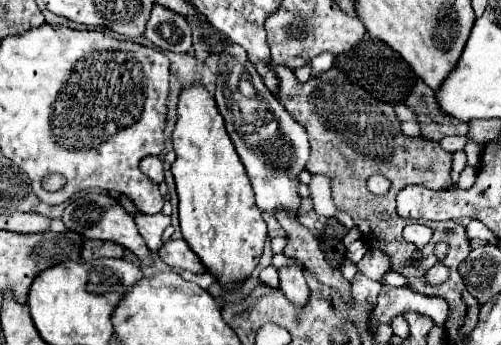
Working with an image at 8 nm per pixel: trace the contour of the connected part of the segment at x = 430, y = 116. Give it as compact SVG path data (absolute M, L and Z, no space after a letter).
M421 79L411 89L411 95L407 97L405 105L409 105L417 115L417 123L421 125L421 137L425 137L427 141L441 141L443 137L467 136L469 133L467 123L447 117L437 107L433 89L429 89L429 85L425 85Z

